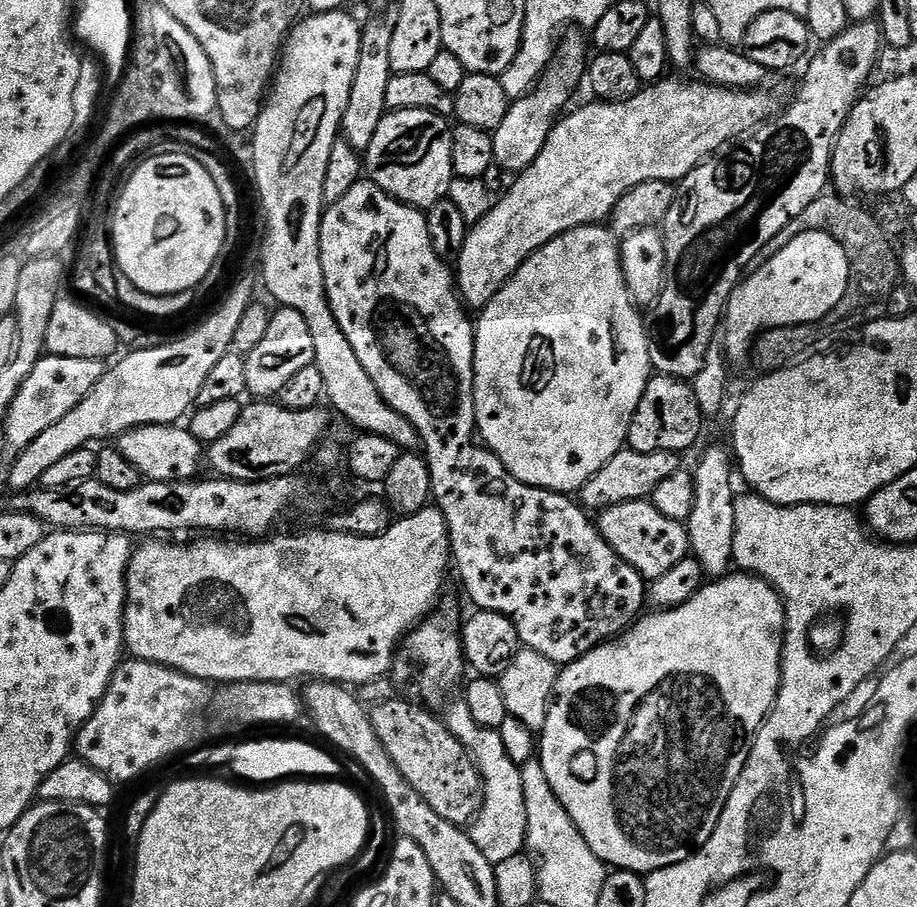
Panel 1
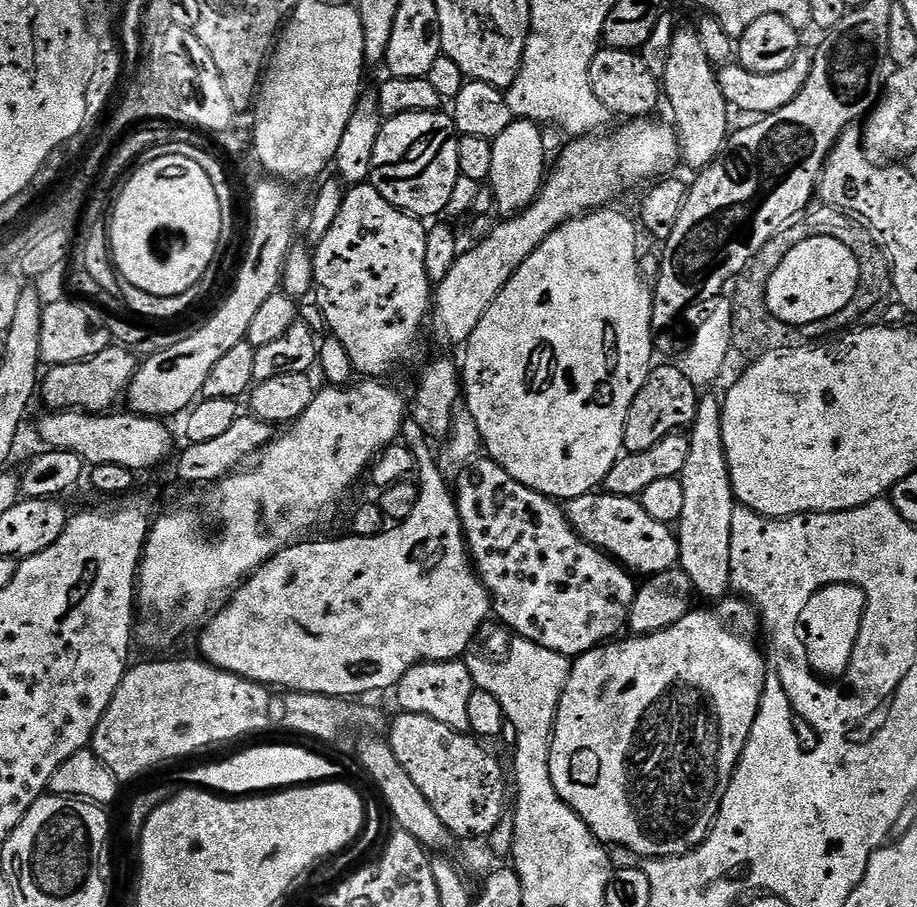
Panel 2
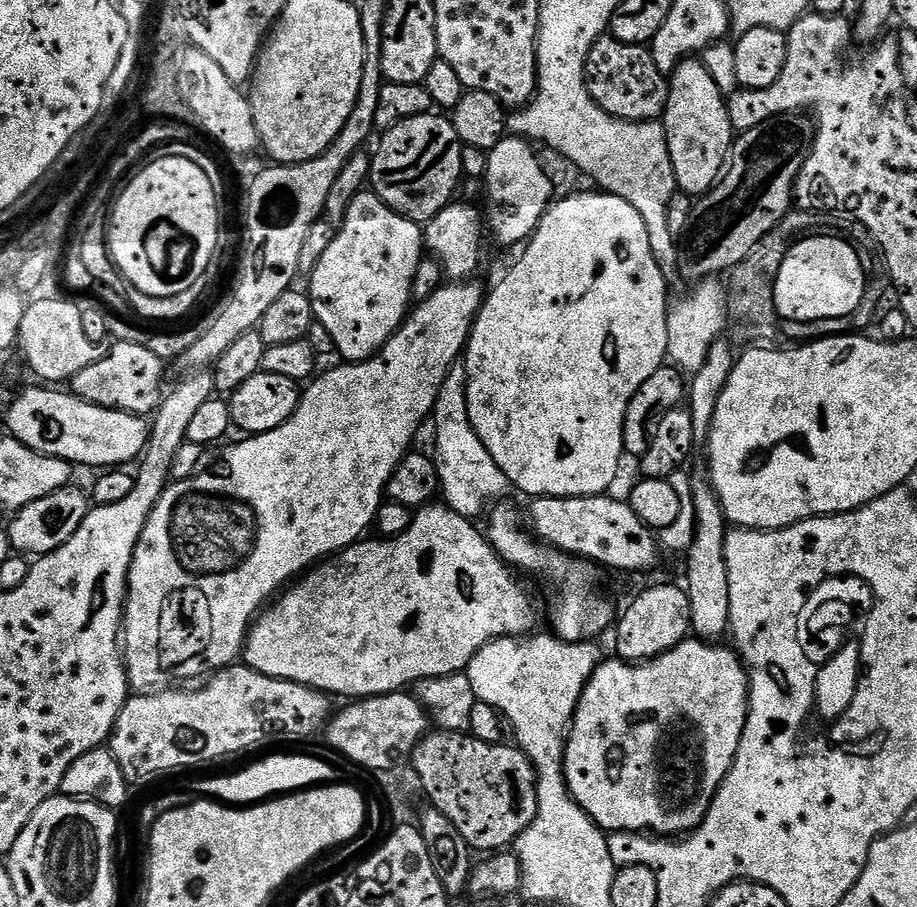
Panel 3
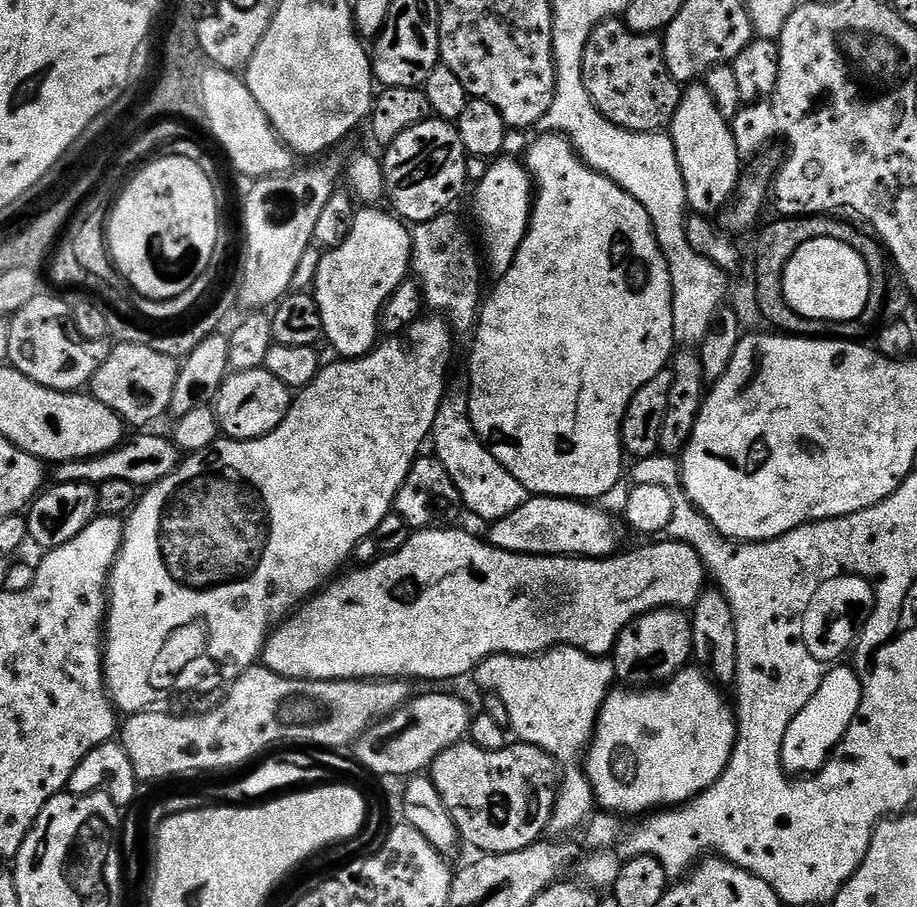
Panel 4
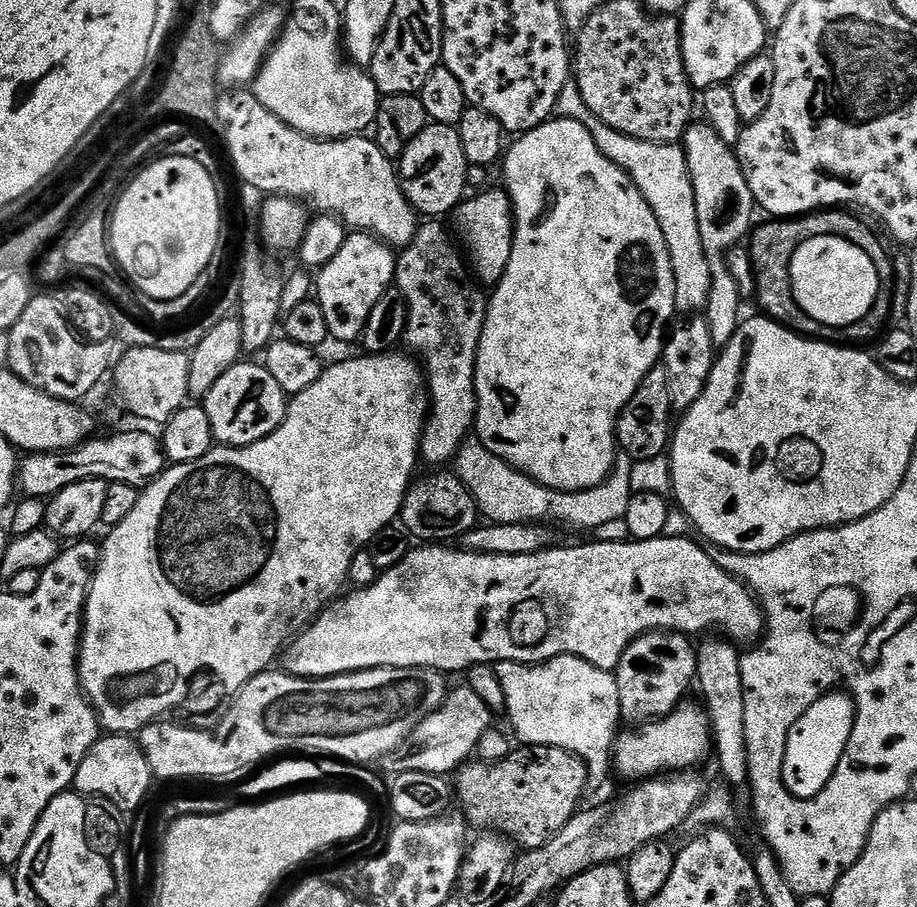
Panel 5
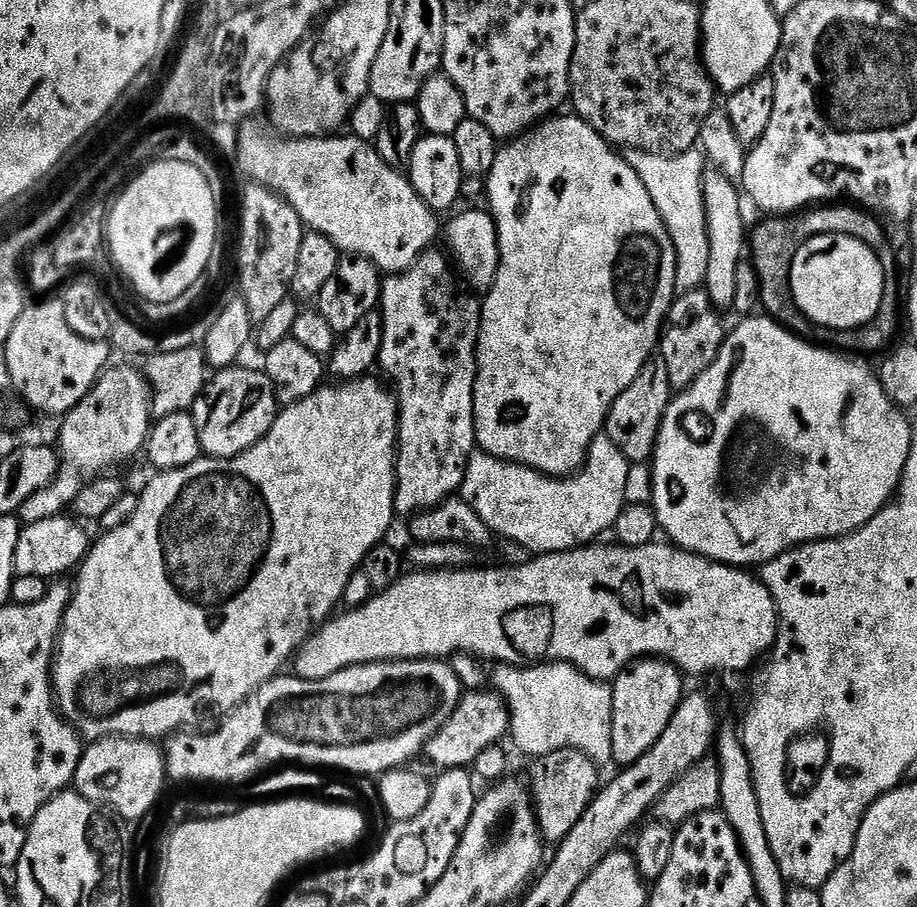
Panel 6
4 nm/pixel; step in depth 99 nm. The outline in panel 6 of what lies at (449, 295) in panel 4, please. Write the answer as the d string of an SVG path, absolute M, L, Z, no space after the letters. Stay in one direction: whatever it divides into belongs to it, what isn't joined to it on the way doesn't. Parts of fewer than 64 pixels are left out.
M436 251L422 253L404 272L389 275L383 281L378 305L384 317L378 368L385 372L383 375L394 385L400 406L396 510L405 518L411 518L418 512L425 512L427 508L455 497L464 487L468 459L478 448L474 422L474 382L481 301L462 283L453 261L443 251Z

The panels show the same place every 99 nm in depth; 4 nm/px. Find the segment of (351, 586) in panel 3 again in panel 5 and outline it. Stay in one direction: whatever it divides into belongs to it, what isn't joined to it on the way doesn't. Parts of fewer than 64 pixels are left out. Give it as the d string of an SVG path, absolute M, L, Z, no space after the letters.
M659 536L653 540L632 540L629 542L627 539L624 540L600 540L597 544L576 544L573 548L555 548L555 546L549 546L542 552L535 552L533 556L530 554L522 554L521 556L495 556L494 554L474 554L473 552L462 552L459 547L456 546L416 546L413 547L407 554L406 558L402 558L402 562L398 562L398 566L390 566L385 570L385 572L379 573L375 578L376 581L373 584L368 584L365 588L360 588L357 592L349 591L347 594L341 595L339 598L332 601L307 628L303 629L287 645L286 651L282 656L282 668L283 671L287 672L290 676L303 676L305 678L323 678L326 676L344 676L348 672L365 672L371 668L432 668L435 672L442 672L445 674L451 674L451 672L463 673L465 670L469 669L475 664L484 664L495 666L500 663L501 660L506 662L518 662L519 664L541 664L547 660L553 660L555 656L577 656L582 658L586 662L590 662L594 666L598 666L602 670L607 672L615 673L618 662L622 658L622 654L626 650L626 646L630 646L630 642L634 642L639 636L645 636L647 632L679 632L689 638L699 637L701 634L708 634L711 628L721 628L723 635L727 637L729 641L739 642L744 646L752 646L757 643L763 637L764 630L766 627L766 621L764 618L764 610L760 607L760 602L757 597L753 596L749 592L748 587L743 584L742 581L736 579L736 577L731 576L726 570L722 570L715 562L713 553L710 551L703 552L698 545L692 541L692 538L688 536Z

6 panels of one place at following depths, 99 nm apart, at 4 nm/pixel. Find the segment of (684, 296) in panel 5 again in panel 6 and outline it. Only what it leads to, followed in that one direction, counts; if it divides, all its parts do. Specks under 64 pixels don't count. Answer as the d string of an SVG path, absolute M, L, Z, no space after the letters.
M632 150L627 153L626 159L631 168L642 178L642 186L646 186L674 242L677 293L703 289L706 270L710 266L710 234L704 205L706 157L703 151L661 154Z

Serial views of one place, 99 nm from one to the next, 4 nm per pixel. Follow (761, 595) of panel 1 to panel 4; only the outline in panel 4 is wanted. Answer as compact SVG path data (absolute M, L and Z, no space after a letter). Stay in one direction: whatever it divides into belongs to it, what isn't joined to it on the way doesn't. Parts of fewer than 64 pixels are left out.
M685 666L678 675L673 676L663 686L653 686L647 690L629 690L627 687L620 686L609 692L600 711L600 717L596 719L596 731L592 733L592 743L588 745L584 760L584 767L586 766L584 772L596 795L597 805L603 811L623 814L625 817L627 817L626 815L632 816L635 812L648 814L653 810L667 810L673 806L683 806L695 800L701 792L705 792L710 786L714 786L714 782L718 782L718 778L726 770L732 752L736 749L736 726L738 723L729 697L727 700L719 691L723 692L699 667Z

